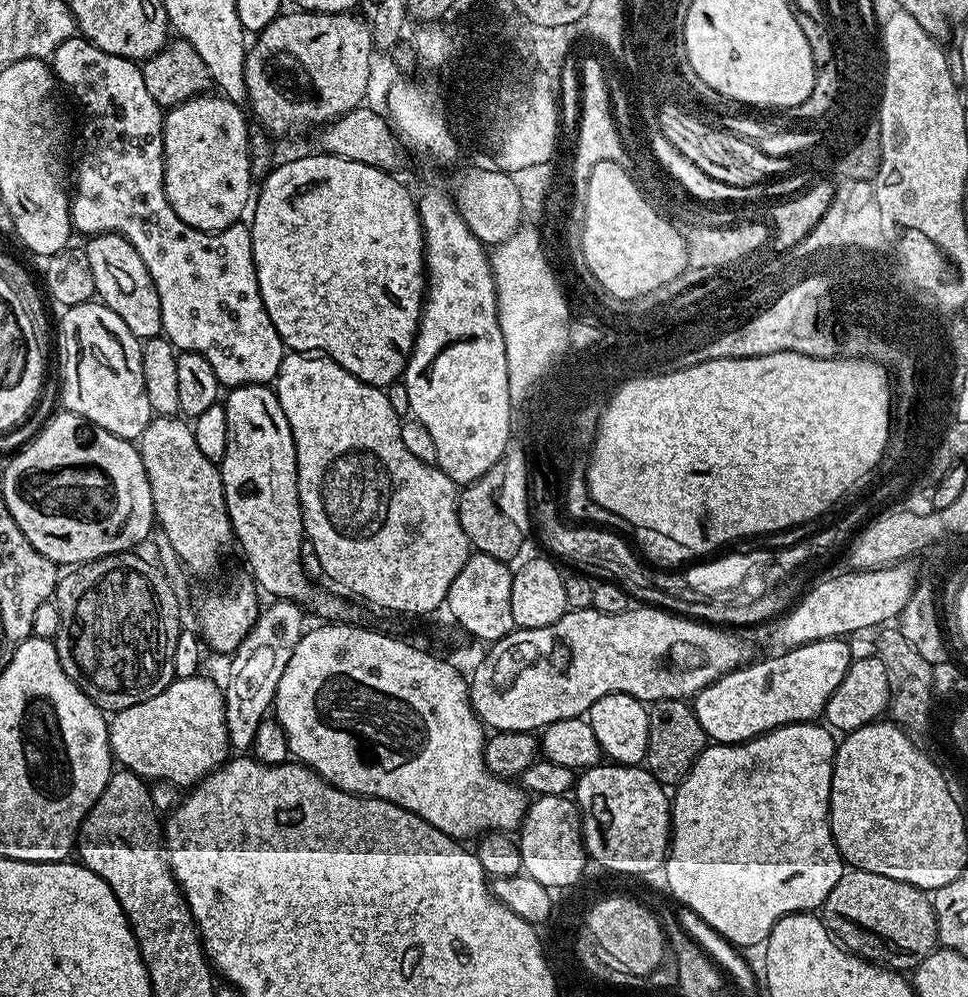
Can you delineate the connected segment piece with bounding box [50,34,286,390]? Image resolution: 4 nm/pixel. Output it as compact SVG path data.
M73 34L68 40L63 40L58 47L52 51L50 57L50 67L56 73L56 79L61 85L64 84L76 95L76 100L80 103L80 112L84 115L84 161L77 168L74 168L74 191L70 196L72 205L72 226L81 237L97 236L103 232L118 232L125 236L142 254L142 262L146 262L146 270L150 270L150 278L158 290L160 299L160 309L162 310L162 332L173 348L180 352L197 352L210 362L218 382L225 389L231 390L238 386L247 384L267 384L271 385L275 381L278 370L282 366L286 349L278 330L270 322L270 314L266 314L266 306L262 302L262 294L258 290L258 278L256 277L256 267L252 257L252 234L247 227L243 228L243 223L237 222L230 225L221 232L203 232L178 218L170 206L170 202L164 193L164 112L160 104L150 98L150 90L146 90L146 82L142 78L142 67L137 61L127 60L118 54L108 54L106 50L100 50L89 40L84 39L79 34Z

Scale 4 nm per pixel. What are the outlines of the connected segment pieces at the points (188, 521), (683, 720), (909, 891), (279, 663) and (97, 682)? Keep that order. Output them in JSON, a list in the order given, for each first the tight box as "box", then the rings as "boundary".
[{"box":[138,415,234,575],"boundary":[[[153,415],[142,430],[138,447],[150,482],[154,520],[169,538],[172,554],[194,575],[210,575],[234,540],[219,467],[198,450],[191,423],[179,415]]]},{"box":[646,700,709,784],"boundary":[[[657,700],[648,708],[646,767],[659,784],[679,784],[709,743],[696,717],[696,709],[688,700]]]},{"box":[822,868,938,970],"boundary":[[[861,868],[845,870],[838,878],[822,905],[822,919],[849,952],[893,970],[914,970],[938,947],[931,895],[925,889]]]},{"box":[222,600,306,754],"boundary":[[[286,600],[270,603],[269,607],[267,605],[261,609],[254,626],[231,655],[226,682],[222,686],[229,747],[233,751],[240,751],[237,752],[240,754],[251,749],[255,731],[275,703],[282,672],[286,670],[286,665],[306,630],[305,613],[301,605]]]},{"box":[54,550,182,714],"boundary":[[[132,550],[90,560],[65,572],[68,573],[59,577],[54,597],[60,619],[54,643],[62,670],[108,714],[138,706],[138,702],[162,694],[176,679],[174,646],[182,631],[171,579],[159,567],[142,562]]]}]

